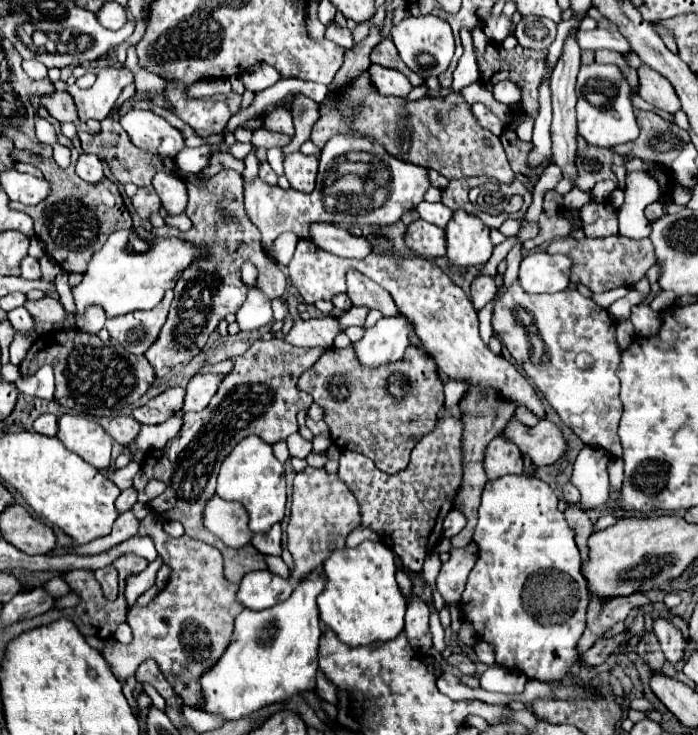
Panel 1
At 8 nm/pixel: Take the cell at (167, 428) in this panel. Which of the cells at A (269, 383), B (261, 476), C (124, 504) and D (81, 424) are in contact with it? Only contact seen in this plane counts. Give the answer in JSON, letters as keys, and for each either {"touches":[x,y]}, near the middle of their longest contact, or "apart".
{"A":{"touches":[169,439]},"B":"apart","C":"apart","D":"apart"}

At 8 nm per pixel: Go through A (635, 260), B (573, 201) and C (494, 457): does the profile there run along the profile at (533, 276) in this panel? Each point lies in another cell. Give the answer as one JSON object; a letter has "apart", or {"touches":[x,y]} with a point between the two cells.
{"A":{"touches":[565,256]},"B":"apart","C":"apart"}

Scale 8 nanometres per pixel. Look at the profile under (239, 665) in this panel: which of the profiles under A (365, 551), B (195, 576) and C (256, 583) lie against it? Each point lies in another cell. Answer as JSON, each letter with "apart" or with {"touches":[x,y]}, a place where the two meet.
{"A":{"touches":[321,592]},"B":{"touches":[218,660]},"C":{"touches":[274,604]}}

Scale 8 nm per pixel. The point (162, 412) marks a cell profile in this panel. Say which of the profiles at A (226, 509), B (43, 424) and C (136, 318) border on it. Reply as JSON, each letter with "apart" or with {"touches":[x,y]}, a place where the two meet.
{"A":"apart","B":"apart","C":"apart"}

